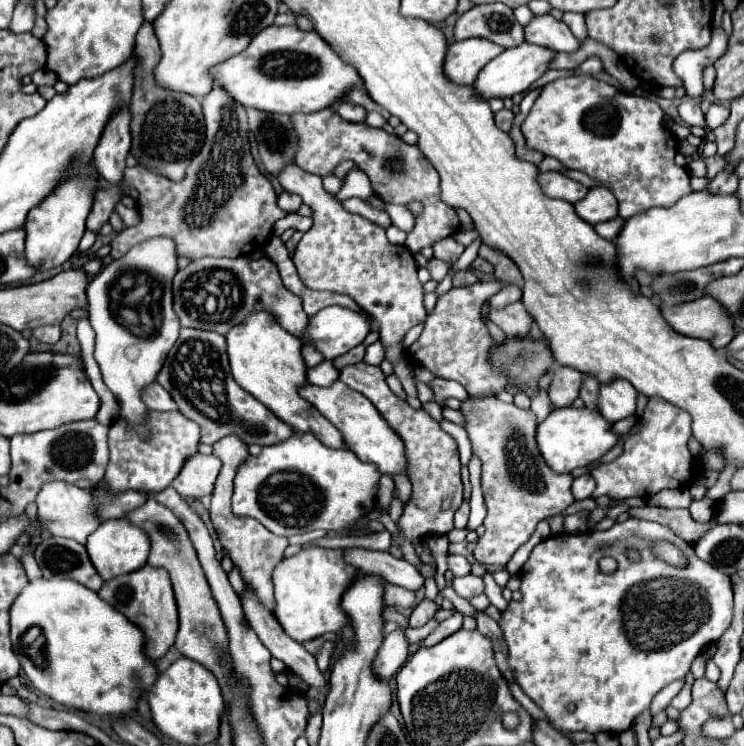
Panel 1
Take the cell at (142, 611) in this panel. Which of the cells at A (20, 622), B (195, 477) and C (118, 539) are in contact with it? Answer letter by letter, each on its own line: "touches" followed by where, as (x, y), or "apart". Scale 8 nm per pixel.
A: touches (130, 622)
B: apart
C: touches (126, 573)

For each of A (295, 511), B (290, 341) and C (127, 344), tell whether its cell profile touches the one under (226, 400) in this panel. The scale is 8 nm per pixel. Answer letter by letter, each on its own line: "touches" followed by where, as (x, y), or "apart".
A: touches (280, 441)
B: touches (251, 393)
C: touches (167, 354)

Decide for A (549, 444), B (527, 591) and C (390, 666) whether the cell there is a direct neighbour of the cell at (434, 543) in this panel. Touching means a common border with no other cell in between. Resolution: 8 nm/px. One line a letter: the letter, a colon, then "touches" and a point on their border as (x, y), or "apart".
A: apart
B: apart
C: apart

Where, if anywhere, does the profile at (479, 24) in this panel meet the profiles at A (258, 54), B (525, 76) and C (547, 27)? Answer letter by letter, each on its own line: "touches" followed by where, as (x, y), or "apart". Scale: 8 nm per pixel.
A: apart
B: touches (515, 46)
C: touches (523, 33)

